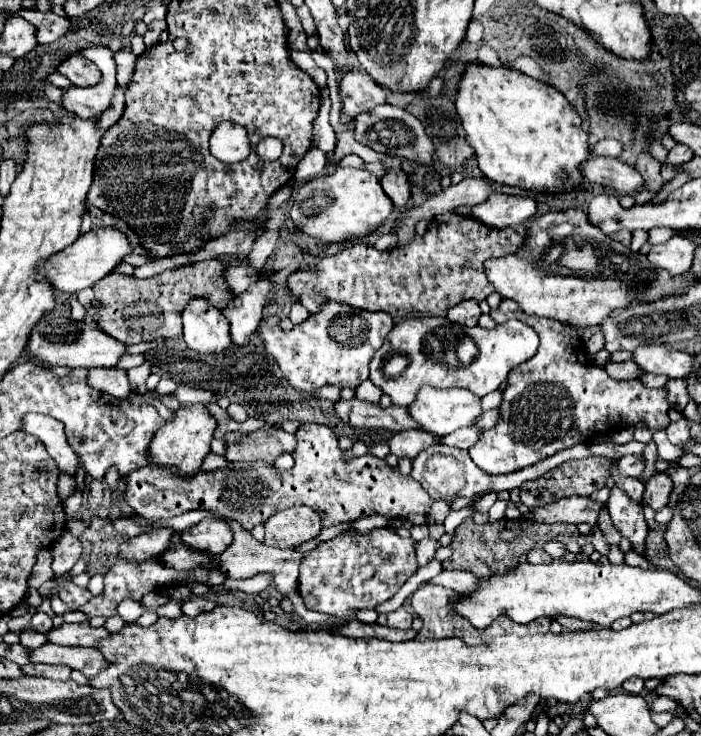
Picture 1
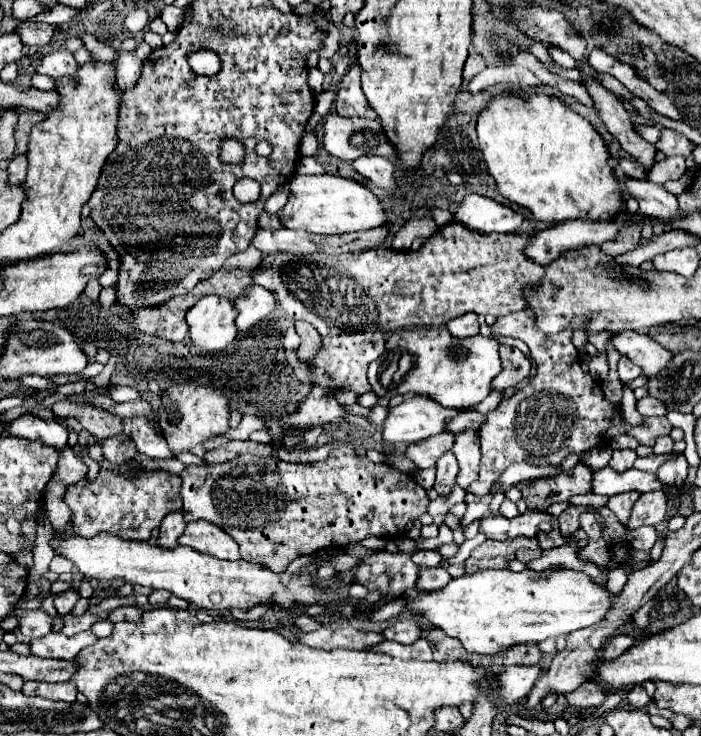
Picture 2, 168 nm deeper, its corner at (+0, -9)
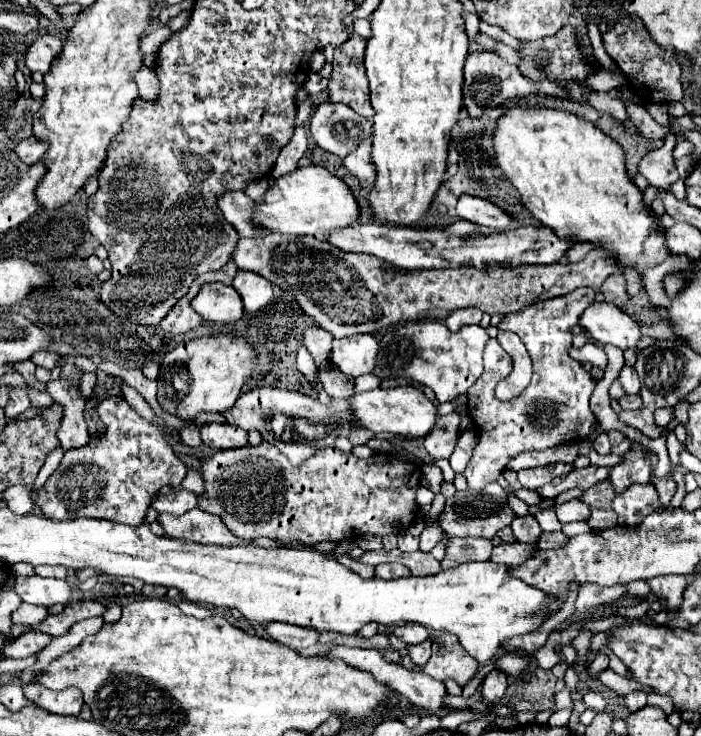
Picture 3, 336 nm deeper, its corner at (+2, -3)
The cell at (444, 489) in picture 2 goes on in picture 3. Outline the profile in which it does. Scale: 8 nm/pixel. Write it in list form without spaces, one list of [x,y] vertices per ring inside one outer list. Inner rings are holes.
[[[432,524],[420,534],[420,550],[422,552],[430,552],[440,540],[442,540],[442,530],[440,530],[440,526]]]

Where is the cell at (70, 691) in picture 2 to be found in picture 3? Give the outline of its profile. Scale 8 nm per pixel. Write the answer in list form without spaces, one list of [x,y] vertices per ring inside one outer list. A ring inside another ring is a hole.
[[[26,684],[24,696],[30,702],[34,702],[36,706],[40,706],[52,714],[66,714],[66,716],[78,716],[82,710],[82,704],[84,704],[82,694],[76,688],[52,692],[52,690],[44,690],[42,686],[36,686],[36,684]]]

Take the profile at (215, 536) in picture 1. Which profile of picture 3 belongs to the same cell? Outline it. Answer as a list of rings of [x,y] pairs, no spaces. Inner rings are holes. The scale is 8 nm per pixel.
[[[192,508],[188,510],[188,514],[182,516],[158,514],[158,522],[168,538],[200,542],[200,544],[220,544],[220,546],[240,544],[240,540],[224,526],[224,522],[218,516],[202,508]]]

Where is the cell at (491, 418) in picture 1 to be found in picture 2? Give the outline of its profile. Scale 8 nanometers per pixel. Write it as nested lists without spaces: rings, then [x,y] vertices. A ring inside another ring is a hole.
[[[442,432],[438,436],[430,436],[418,444],[410,444],[406,448],[406,456],[416,464],[416,468],[436,466],[438,458],[454,446],[454,434]]]

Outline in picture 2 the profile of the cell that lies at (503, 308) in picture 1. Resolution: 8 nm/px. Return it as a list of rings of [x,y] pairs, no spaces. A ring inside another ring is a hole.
[[[520,310],[520,312],[512,312],[512,314],[506,314],[506,316],[500,316],[500,318],[496,318],[496,322],[490,328],[494,338],[500,336],[520,338],[530,348],[532,360],[536,362],[536,376],[522,390],[516,390],[514,396],[502,400],[500,406],[494,412],[486,414],[486,424],[478,432],[478,436],[480,436],[480,452],[482,452],[480,476],[468,488],[468,492],[478,494],[478,496],[488,494],[490,486],[500,478],[500,474],[510,464],[516,464],[516,462],[526,462],[526,464],[532,462],[534,466],[560,464],[564,458],[568,458],[568,454],[582,454],[582,452],[588,452],[592,448],[596,448],[596,446],[606,446],[618,434],[628,434],[628,436],[636,438],[644,446],[654,446],[656,438],[670,434],[672,426],[670,426],[670,422],[666,418],[644,416],[644,422],[640,426],[632,426],[632,424],[626,422],[620,406],[618,404],[610,404],[606,400],[600,380],[592,378],[590,372],[582,370],[580,356],[578,356],[578,350],[572,344],[572,332],[570,330],[554,334],[554,336],[538,332],[534,328],[534,314],[530,310]]]

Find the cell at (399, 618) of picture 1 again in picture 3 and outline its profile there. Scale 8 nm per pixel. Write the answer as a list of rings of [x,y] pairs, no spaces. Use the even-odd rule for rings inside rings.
[[[420,624],[396,626],[396,628],[392,628],[392,632],[394,632],[396,638],[400,638],[402,642],[406,642],[408,646],[410,644],[420,644],[420,642],[424,642],[428,638],[428,630],[424,626],[420,626]]]

